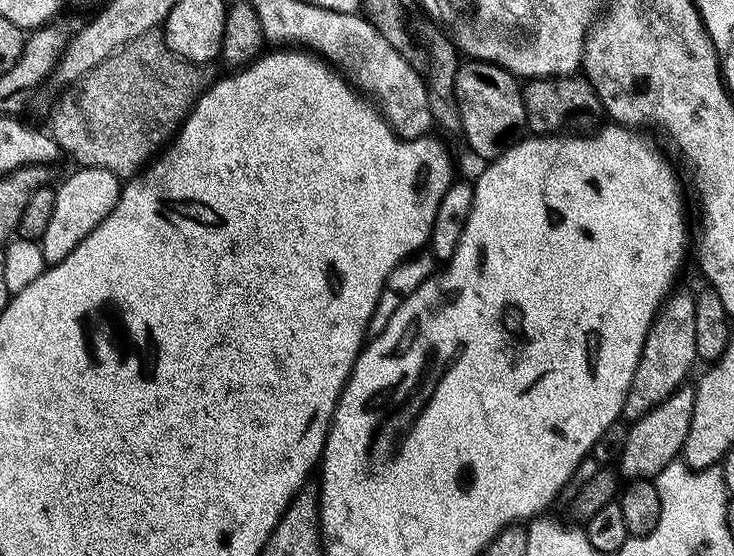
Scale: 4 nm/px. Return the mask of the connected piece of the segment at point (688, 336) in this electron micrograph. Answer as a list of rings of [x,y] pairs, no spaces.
[[[678,292],[669,295],[652,319],[642,354],[638,358],[638,366],[634,370],[634,378],[630,382],[630,390],[624,399],[622,416],[625,421],[637,420],[654,410],[654,406],[677,392],[689,379],[692,367],[697,367],[694,350],[694,299],[691,295]]]

